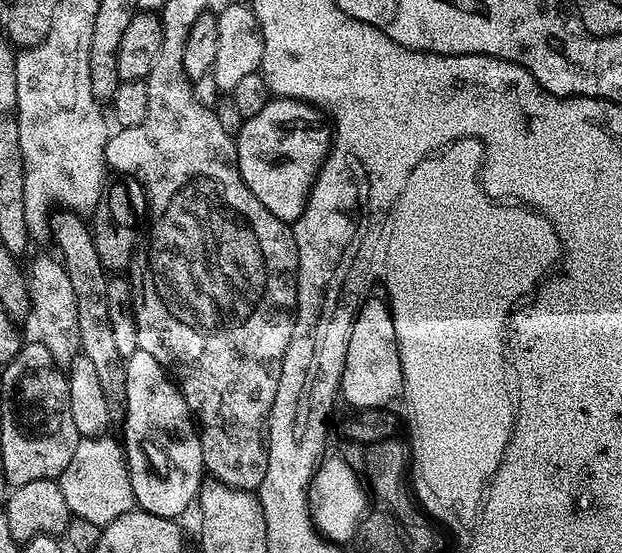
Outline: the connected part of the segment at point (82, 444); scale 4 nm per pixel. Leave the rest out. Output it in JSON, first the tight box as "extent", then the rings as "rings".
{"extent":[58,434,136,528],"rings":[[[107,434],[96,437],[82,437],[73,452],[72,461],[58,477],[59,485],[71,514],[74,517],[85,518],[87,522],[93,522],[94,525],[102,528],[106,527],[109,522],[115,521],[121,514],[134,511],[136,507],[132,480],[128,476],[126,455],[120,441],[116,437],[115,439],[109,437],[110,435]]]}

